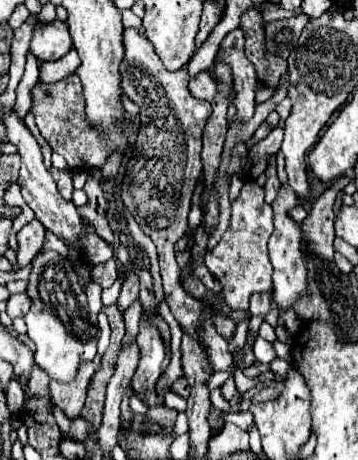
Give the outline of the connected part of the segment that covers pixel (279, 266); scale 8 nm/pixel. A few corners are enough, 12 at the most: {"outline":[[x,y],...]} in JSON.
{"outline":[[282,184],[268,240],[274,302],[292,304],[306,292],[302,230],[288,218],[296,194]]}

